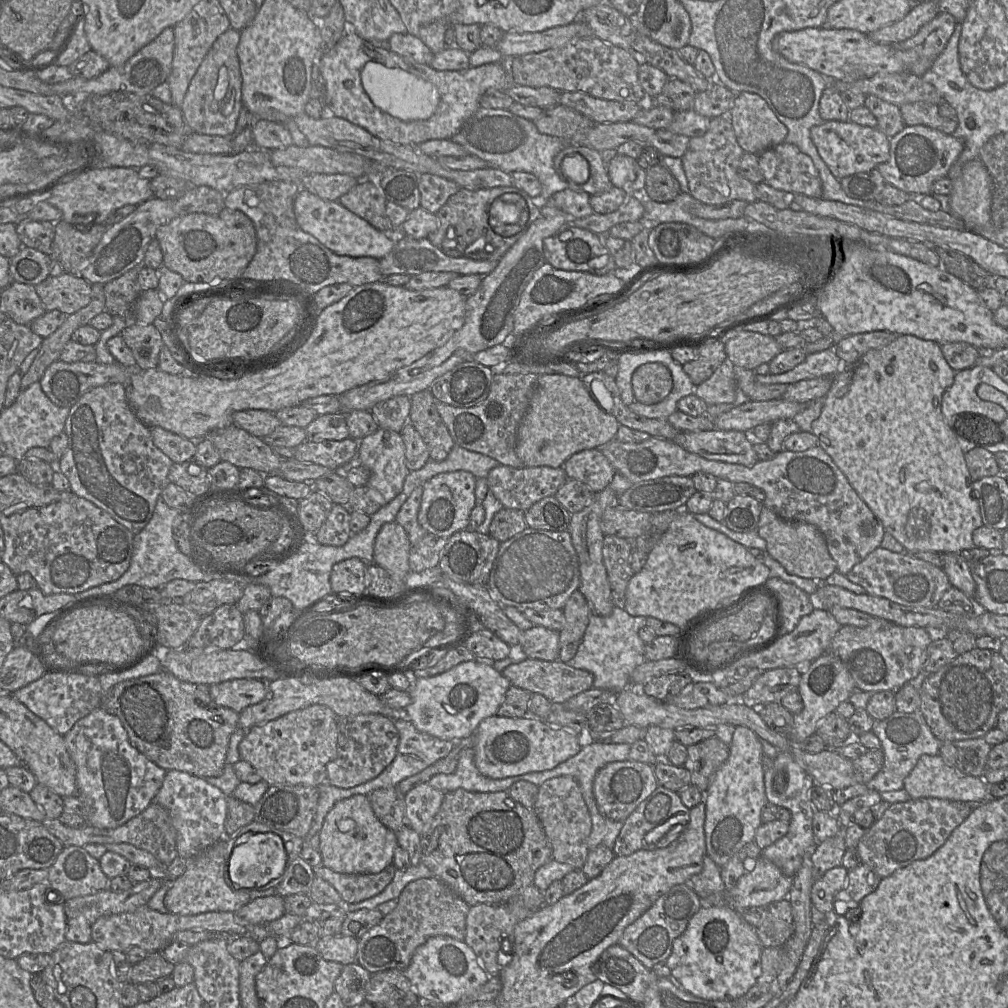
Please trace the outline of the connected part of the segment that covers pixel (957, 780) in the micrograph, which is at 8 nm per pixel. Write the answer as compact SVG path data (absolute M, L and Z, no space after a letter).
M939 754L922 755L915 768L904 780L903 789L908 792L912 799L933 797L962 801L973 805L990 797L990 785L983 777L969 776L959 772L947 765Z

